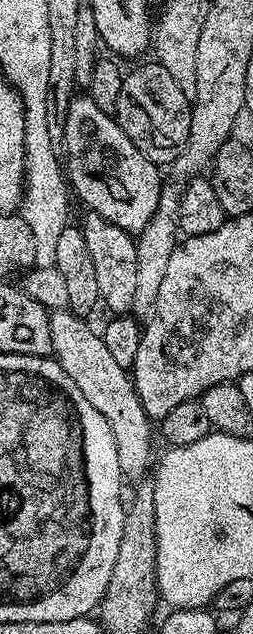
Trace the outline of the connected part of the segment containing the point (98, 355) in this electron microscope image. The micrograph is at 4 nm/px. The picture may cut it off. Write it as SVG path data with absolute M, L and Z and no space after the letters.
M54 310L50 312L50 337L52 338L52 356L58 361L58 364L64 370L64 374L68 374L68 378L72 378L72 382L76 382L80 394L84 394L84 398L88 398L88 402L92 402L92 406L96 406L96 410L100 410L100 414L104 414L104 418L108 422L108 426L112 430L112 438L116 438L116 458L120 458L120 470L123 477L127 481L137 482L147 475L148 469L152 464L152 456L150 460L150 416L146 413L146 408L142 405L142 400L138 397L138 392L134 389L134 384L130 381L131 373L125 368L121 368L119 364L112 359L112 354L108 351L108 346L104 346L101 335L97 331L93 332L88 325L85 324L81 315L75 314L69 310Z

